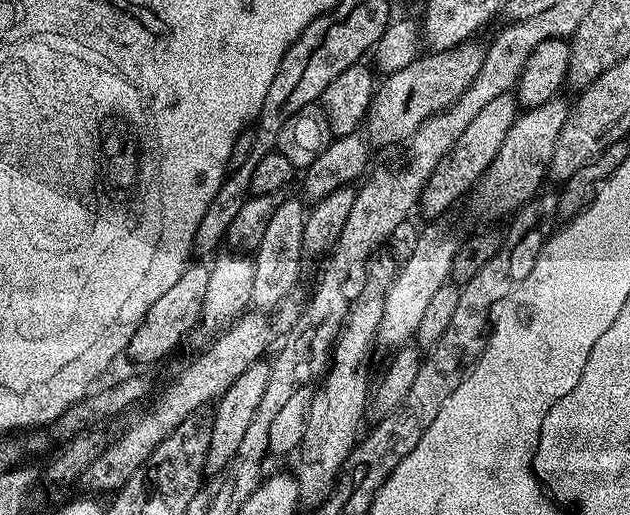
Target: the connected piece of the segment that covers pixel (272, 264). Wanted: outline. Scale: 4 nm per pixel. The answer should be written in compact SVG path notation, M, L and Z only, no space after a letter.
M286 199L271 217L259 246L256 247L252 304L256 310L273 311L284 304L286 297L297 285L301 271L301 259L304 260L304 223L306 208L299 201Z

